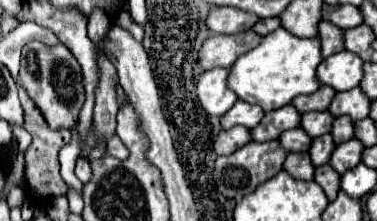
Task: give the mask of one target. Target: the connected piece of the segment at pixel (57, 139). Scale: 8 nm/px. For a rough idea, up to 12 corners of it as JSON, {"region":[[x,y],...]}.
{"region":[[19,89],[25,129],[25,177],[33,201],[67,193],[59,151],[67,129],[51,129],[27,91]]}

